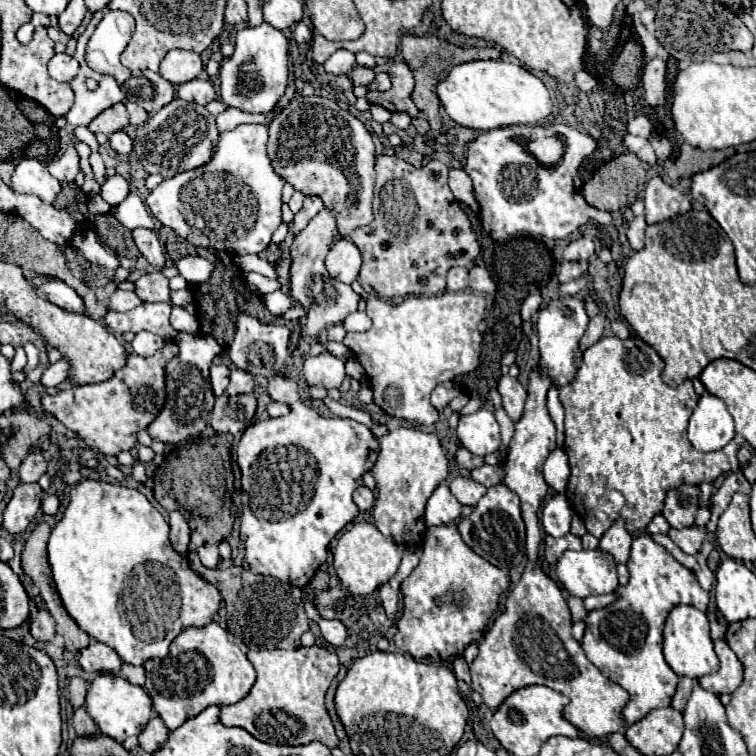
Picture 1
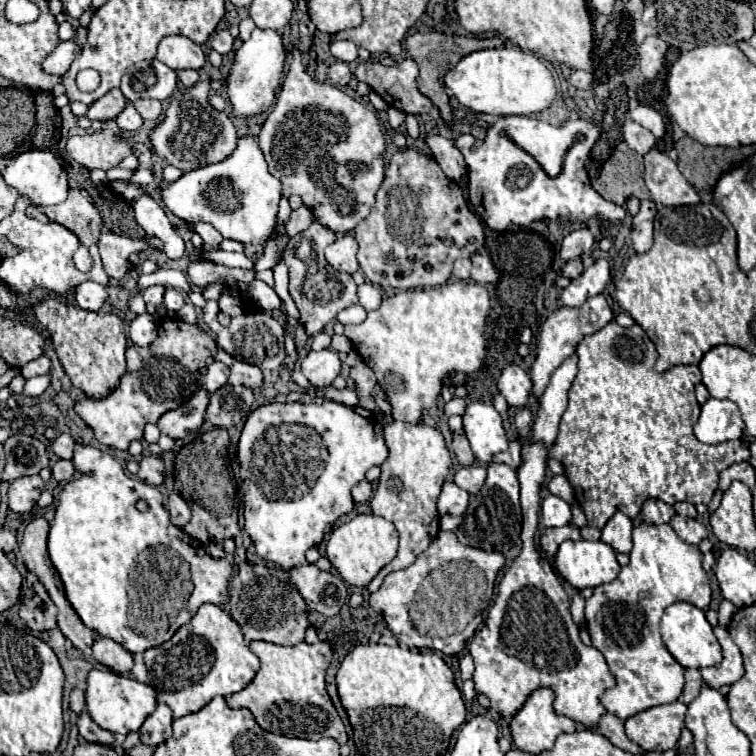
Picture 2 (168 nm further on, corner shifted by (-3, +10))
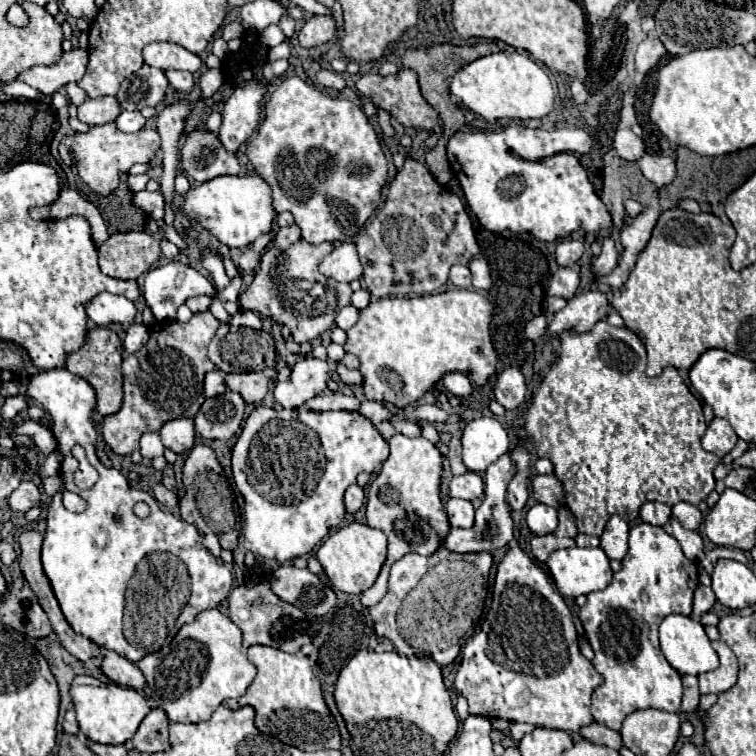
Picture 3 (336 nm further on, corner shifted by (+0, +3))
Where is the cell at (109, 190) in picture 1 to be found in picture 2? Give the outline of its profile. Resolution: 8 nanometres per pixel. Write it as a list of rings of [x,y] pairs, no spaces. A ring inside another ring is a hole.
[[[134,169],[132,175],[128,179],[124,179],[124,183],[136,183],[140,187],[148,187],[154,183],[154,177],[152,177],[152,171],[146,171],[146,169]]]

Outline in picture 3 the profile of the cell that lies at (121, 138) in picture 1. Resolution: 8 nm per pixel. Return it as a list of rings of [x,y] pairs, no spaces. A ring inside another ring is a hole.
[[[121,110],[121,114],[117,116],[115,124],[121,132],[139,132],[145,126],[145,118],[141,116],[141,112],[129,112],[129,110]]]

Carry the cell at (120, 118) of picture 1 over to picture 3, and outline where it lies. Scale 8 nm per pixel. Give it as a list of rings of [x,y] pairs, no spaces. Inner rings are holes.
[[[101,96],[101,98],[87,98],[77,108],[77,118],[89,126],[99,126],[113,122],[119,116],[121,108],[115,96]]]

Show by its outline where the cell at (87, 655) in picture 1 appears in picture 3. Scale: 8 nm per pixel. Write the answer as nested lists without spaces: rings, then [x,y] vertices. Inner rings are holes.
[[[109,652],[103,658],[101,670],[105,672],[107,678],[111,678],[119,686],[129,686],[133,690],[143,690],[145,684],[147,684],[143,672],[133,662],[125,660],[123,656],[119,656],[115,652]]]

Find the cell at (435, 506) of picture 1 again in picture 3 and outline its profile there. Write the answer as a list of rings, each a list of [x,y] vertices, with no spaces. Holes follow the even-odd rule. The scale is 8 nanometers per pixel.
[[[451,498],[447,502],[447,516],[449,516],[449,524],[455,528],[471,528],[473,526],[473,518],[475,518],[475,508],[469,500],[459,500],[459,498]]]

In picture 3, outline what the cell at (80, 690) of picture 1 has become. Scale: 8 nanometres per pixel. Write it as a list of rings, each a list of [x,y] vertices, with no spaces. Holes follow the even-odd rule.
[[[69,706],[65,718],[63,718],[63,732],[65,734],[79,734],[79,726],[77,726],[77,720],[75,720],[75,710],[73,706]]]

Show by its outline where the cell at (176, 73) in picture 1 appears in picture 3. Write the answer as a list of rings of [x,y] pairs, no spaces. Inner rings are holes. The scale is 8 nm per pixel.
[[[151,42],[143,48],[143,60],[149,66],[167,70],[187,70],[187,72],[197,72],[201,68],[201,60],[197,54],[187,52],[185,48],[171,44],[171,42]]]

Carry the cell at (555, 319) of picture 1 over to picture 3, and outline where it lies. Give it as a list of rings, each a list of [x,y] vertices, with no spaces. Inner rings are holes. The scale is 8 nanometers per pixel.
[[[603,238],[603,250],[601,254],[595,258],[595,264],[593,264],[593,270],[591,270],[591,278],[595,278],[597,274],[609,274],[615,266],[617,266],[617,248],[615,248],[615,240],[613,238]]]

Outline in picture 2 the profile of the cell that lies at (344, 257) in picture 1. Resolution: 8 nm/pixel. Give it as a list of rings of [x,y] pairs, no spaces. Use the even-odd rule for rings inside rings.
[[[346,233],[346,235],[340,235],[332,245],[328,245],[328,249],[326,249],[326,261],[336,271],[354,273],[358,269],[356,253],[358,253],[358,243],[356,243],[354,235]]]

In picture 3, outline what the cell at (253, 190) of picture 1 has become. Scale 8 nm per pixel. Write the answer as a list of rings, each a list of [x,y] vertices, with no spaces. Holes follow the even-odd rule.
[[[255,172],[245,176],[219,176],[215,180],[193,186],[185,194],[181,212],[197,220],[229,248],[247,248],[255,242],[255,238],[271,230],[277,216],[271,204],[271,190]]]

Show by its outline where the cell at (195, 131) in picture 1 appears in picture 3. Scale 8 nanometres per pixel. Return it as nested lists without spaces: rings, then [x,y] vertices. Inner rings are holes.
[[[195,130],[187,136],[181,150],[183,170],[195,182],[207,182],[225,174],[239,174],[241,166],[237,156],[225,152],[217,134],[207,130]]]

